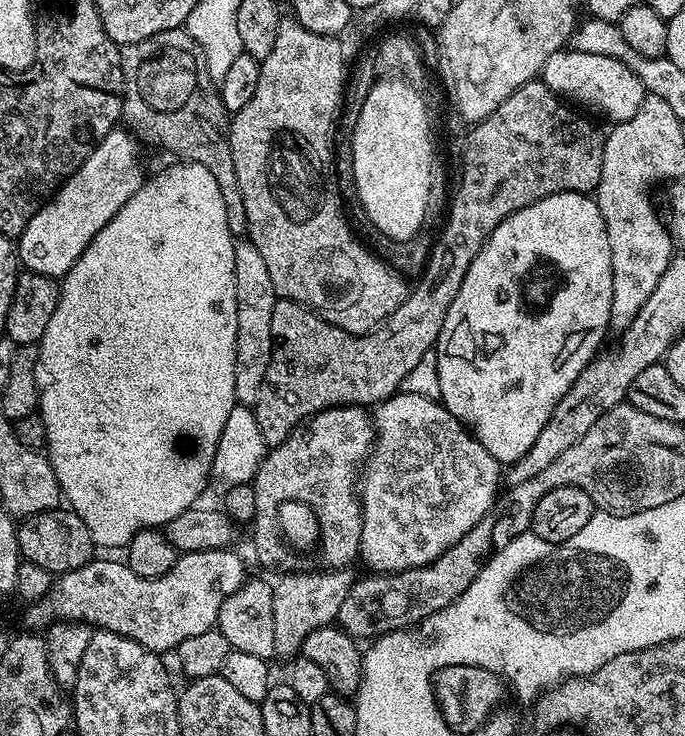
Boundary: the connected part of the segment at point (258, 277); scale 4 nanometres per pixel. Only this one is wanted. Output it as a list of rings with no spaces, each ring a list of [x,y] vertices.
[[[244,238],[234,250],[234,286],[238,302],[238,346],[234,362],[234,390],[241,405],[254,406],[266,378],[266,366],[272,357],[272,315],[278,299],[274,282],[270,282],[270,270],[262,262],[262,254],[253,246],[251,240]]]

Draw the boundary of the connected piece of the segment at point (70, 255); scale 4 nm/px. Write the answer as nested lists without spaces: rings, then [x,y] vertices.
[[[120,126],[113,128],[80,169],[40,205],[18,237],[18,260],[27,271],[53,278],[63,278],[70,271],[98,230],[144,185],[146,171],[140,161],[140,148],[141,141],[131,132]]]

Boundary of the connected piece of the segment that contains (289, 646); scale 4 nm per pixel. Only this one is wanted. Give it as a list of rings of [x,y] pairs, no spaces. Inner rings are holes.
[[[293,570],[279,577],[272,584],[274,598],[274,650],[276,656],[292,658],[303,649],[306,634],[319,628],[327,628],[339,617],[342,602],[354,583],[348,570],[323,570],[324,572],[300,572]]]

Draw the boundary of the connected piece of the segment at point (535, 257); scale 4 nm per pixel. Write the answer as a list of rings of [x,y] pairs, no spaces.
[[[559,192],[553,196],[542,198],[538,202],[534,202],[530,206],[526,206],[522,210],[518,210],[514,214],[510,214],[504,221],[500,223],[496,229],[488,235],[488,241],[482,246],[482,250],[474,258],[474,262],[470,262],[470,270],[466,270],[466,278],[462,278],[462,286],[458,290],[458,294],[454,298],[454,302],[450,302],[450,310],[446,314],[446,322],[442,322],[442,330],[440,337],[436,340],[435,353],[438,362],[438,386],[440,387],[440,403],[444,405],[446,410],[450,410],[450,414],[454,414],[454,418],[458,418],[461,424],[472,433],[473,437],[482,442],[482,446],[486,446],[486,450],[490,450],[490,454],[494,454],[494,458],[501,466],[510,466],[514,462],[518,462],[518,458],[522,458],[522,454],[526,454],[530,450],[530,446],[534,446],[534,438],[538,438],[538,434],[542,434],[542,426],[546,426],[546,422],[550,418],[550,414],[554,410],[554,406],[558,406],[558,402],[563,398],[570,386],[574,386],[574,382],[578,378],[578,374],[582,374],[582,370],[594,357],[601,351],[600,343],[604,340],[604,335],[610,332],[610,306],[612,305],[612,267],[610,266],[610,242],[606,238],[606,226],[602,222],[602,214],[598,210],[595,199],[591,195],[583,192]]]

